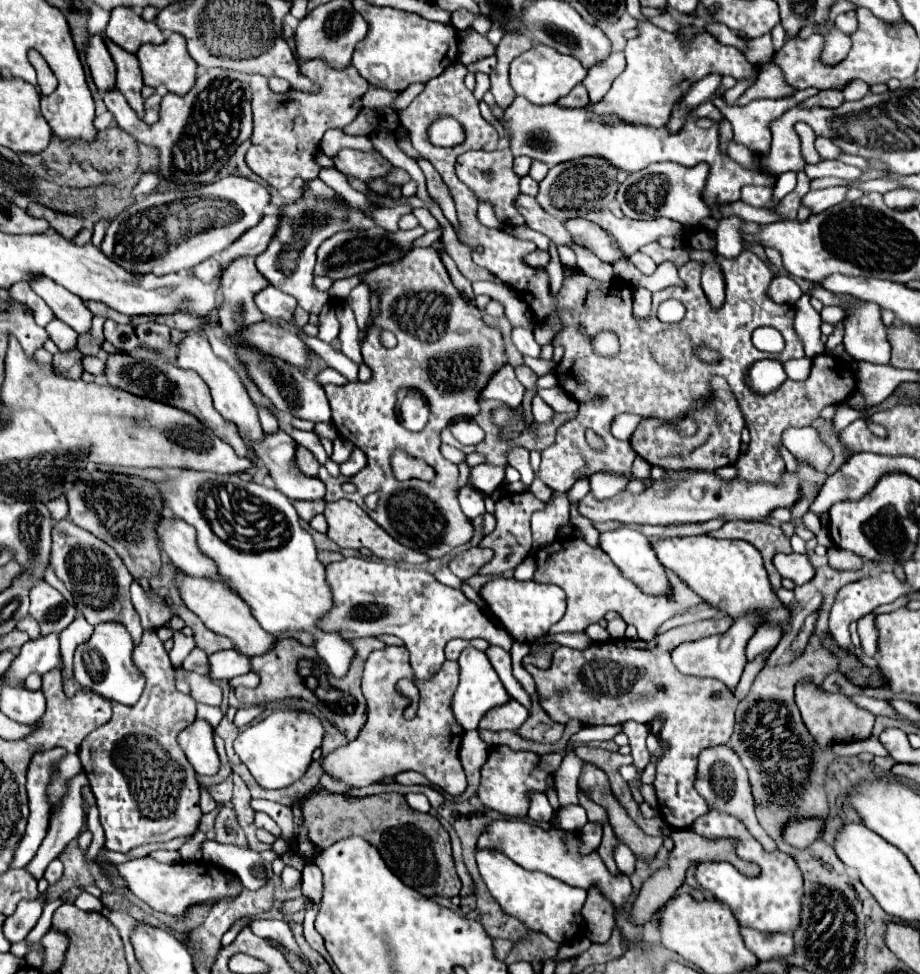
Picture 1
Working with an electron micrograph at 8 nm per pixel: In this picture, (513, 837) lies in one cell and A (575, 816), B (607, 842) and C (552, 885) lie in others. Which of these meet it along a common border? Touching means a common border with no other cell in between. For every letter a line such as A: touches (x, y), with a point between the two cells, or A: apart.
A: touches (569, 831)
B: touches (605, 865)
C: touches (533, 870)

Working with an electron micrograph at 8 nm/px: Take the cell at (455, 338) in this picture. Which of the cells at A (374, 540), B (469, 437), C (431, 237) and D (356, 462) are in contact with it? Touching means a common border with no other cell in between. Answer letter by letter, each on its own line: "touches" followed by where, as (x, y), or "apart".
A: touches (396, 539)
B: touches (458, 417)
C: touches (422, 247)
D: touches (360, 469)

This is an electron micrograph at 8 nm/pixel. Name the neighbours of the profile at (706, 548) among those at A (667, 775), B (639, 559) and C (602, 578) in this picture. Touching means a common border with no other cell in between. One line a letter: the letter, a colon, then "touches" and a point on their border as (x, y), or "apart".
A: touches (727, 614)
B: touches (656, 555)
C: touches (685, 583)

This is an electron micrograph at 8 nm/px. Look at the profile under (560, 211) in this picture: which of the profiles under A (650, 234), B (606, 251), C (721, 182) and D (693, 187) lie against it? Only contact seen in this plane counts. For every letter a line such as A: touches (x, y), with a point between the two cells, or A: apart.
A: touches (594, 210)
B: touches (572, 218)
C: touches (588, 157)
D: touches (616, 191)

